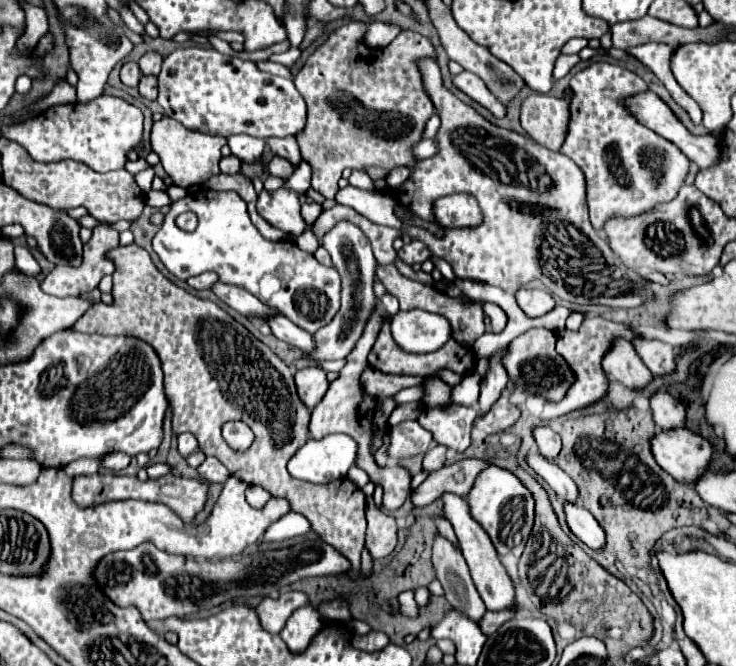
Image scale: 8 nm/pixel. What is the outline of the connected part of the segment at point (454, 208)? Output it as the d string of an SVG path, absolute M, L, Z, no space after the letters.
M468 193L448 195L434 201L434 221L446 229L476 227L482 223L482 211Z

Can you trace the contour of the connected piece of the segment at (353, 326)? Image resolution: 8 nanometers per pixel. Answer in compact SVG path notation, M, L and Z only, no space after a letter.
M338 221L322 239L322 245L330 253L334 267L338 269L342 277L342 307L334 321L314 333L314 351L310 357L314 361L330 361L330 359L344 359L346 353L354 347L354 341L358 341L358 335L362 335L362 329L366 325L366 317L370 315L370 309L376 305L376 295L372 291L374 283L374 269L376 259L372 255L372 247L368 237L350 221Z

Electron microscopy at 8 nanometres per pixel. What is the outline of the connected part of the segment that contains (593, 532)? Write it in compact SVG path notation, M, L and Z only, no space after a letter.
M564 503L564 515L566 515L566 523L570 527L570 531L588 547L592 549L602 549L602 541L604 541L604 533L602 527L598 525L598 521L588 513L588 509L584 509L582 505L576 503Z

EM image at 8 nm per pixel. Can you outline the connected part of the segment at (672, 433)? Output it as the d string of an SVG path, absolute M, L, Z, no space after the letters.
M686 427L654 433L650 449L666 473L688 485L694 485L696 477L708 469L708 459L712 457L712 445Z

